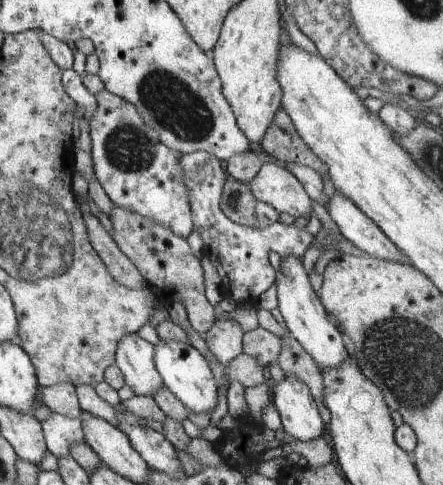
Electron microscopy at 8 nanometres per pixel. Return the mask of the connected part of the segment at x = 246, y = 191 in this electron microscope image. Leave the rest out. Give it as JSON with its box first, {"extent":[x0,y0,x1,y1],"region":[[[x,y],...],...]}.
{"extent":[220,177,256,226],"region":[[[228,177],[220,201],[220,210],[228,220],[240,226],[256,226],[256,204],[247,183]]]}

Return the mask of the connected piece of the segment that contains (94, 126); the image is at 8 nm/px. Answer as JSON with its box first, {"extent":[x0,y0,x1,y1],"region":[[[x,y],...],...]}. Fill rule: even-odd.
{"extent":[90,89,194,239],"region":[[[107,89],[96,94],[96,112],[92,114],[90,125],[94,174],[113,204],[142,214],[170,228],[176,236],[188,239],[194,224],[180,166],[182,154],[170,150],[160,140],[158,132],[142,120],[134,104]]]}

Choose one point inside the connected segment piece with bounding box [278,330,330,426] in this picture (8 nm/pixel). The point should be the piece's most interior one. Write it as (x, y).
(294, 361)

